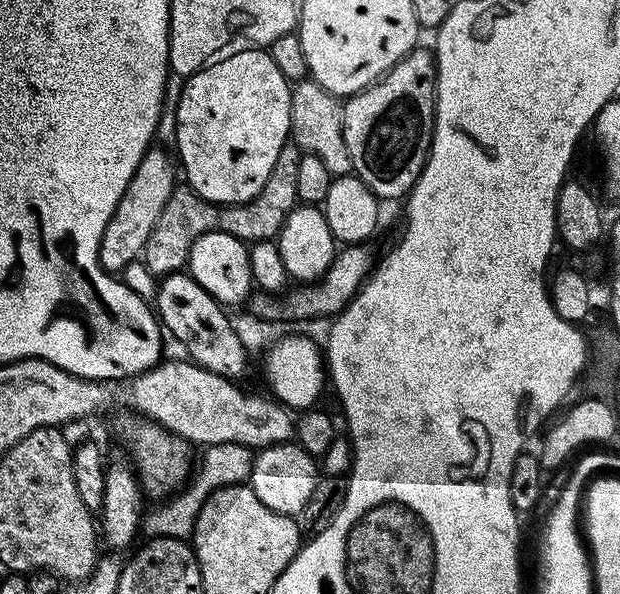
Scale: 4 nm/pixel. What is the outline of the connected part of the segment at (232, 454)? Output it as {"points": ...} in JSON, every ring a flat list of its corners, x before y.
{"points":[[218,443,206,448,197,463,192,481,179,494,170,496,158,504,153,511,148,510,141,521,142,532,148,538,188,540,195,529,196,517,203,508,204,501,213,491,222,487,232,487,248,482,251,477,252,461,255,453,252,448,239,443]]}

